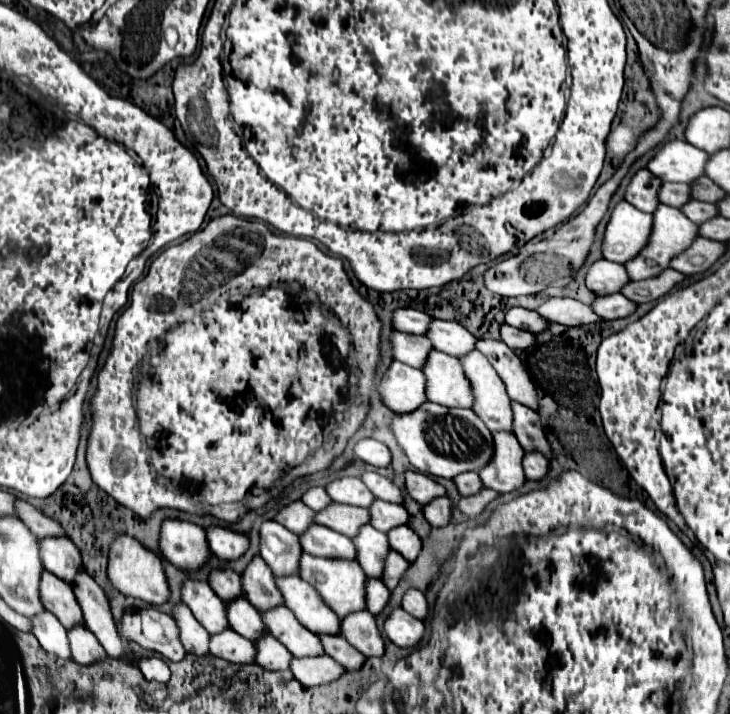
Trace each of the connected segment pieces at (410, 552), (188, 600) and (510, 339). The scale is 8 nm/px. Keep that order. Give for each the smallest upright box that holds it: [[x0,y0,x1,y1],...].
[[388,525,420,561],[182,579,230,635],[500,325,536,349]]

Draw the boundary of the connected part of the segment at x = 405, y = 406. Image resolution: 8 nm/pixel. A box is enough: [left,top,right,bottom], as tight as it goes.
[378,361,428,413]

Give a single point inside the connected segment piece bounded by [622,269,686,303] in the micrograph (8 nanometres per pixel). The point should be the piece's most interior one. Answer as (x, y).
(648, 290)

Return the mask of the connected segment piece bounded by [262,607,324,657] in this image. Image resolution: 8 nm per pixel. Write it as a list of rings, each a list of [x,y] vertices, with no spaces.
[[[276,607],[270,611],[264,611],[264,623],[270,631],[272,637],[276,637],[280,643],[286,645],[286,649],[294,655],[294,657],[318,657],[324,655],[324,647],[320,645],[320,637],[308,629],[304,629],[304,625],[300,625],[300,621],[296,621],[294,613],[288,607]]]

